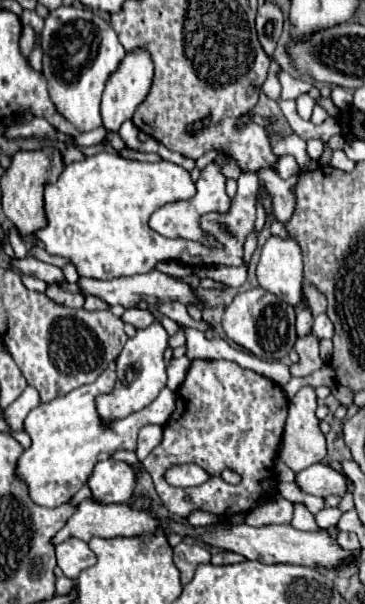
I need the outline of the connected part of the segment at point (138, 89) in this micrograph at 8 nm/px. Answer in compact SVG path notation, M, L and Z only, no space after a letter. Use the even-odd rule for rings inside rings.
M136 47L134 51L128 51L126 57L122 59L122 63L116 67L114 75L110 75L110 79L106 81L106 89L104 89L104 95L102 95L100 109L102 109L102 123L104 123L106 129L118 131L118 127L126 119L132 119L136 107L150 93L152 77L154 77L154 63L150 59L150 51L146 51L146 47Z

